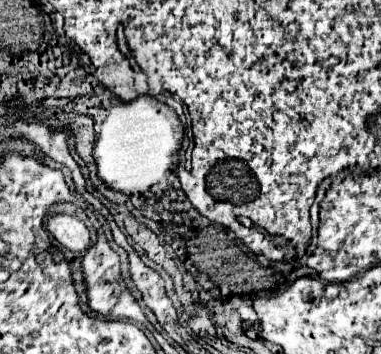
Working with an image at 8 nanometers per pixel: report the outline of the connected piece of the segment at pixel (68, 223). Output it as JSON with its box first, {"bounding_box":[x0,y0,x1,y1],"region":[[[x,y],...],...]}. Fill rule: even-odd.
{"bounding_box":[47,215,91,251],"region":[[[51,215],[47,229],[69,251],[87,251],[91,245],[89,229],[73,215]]]}

